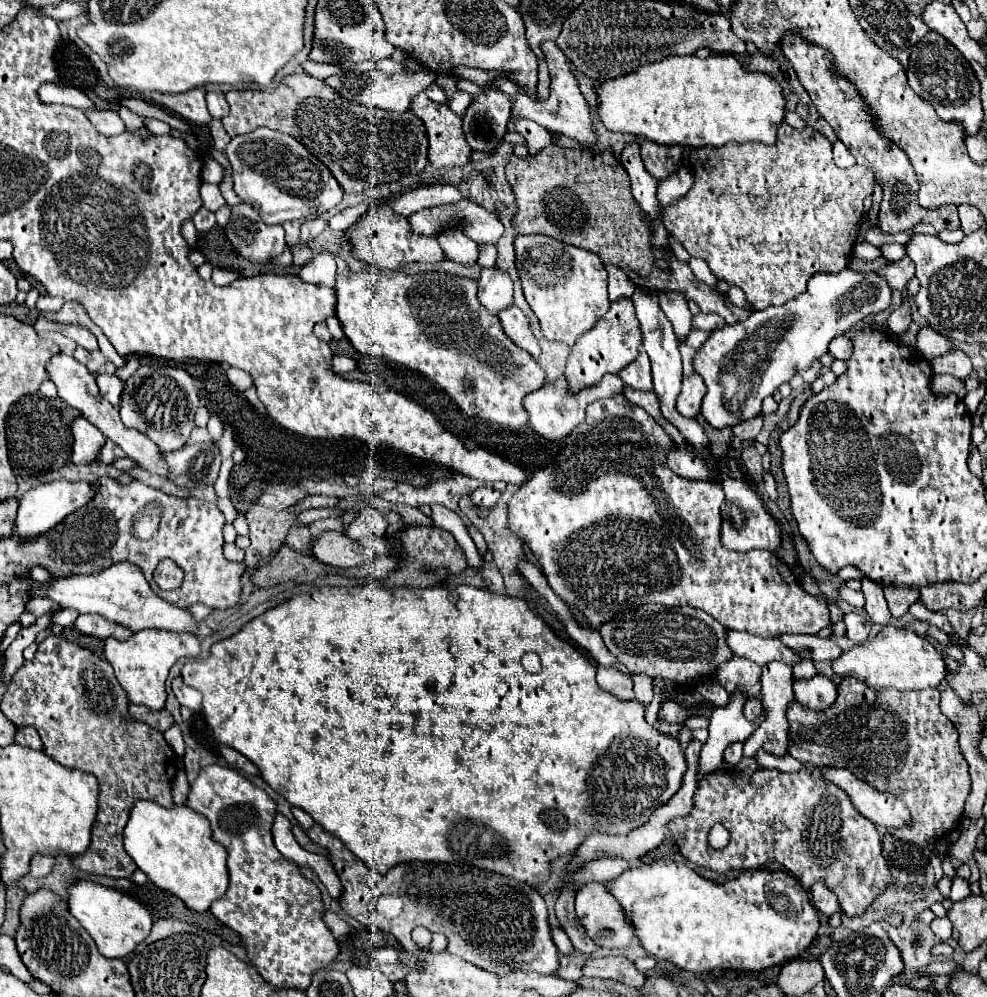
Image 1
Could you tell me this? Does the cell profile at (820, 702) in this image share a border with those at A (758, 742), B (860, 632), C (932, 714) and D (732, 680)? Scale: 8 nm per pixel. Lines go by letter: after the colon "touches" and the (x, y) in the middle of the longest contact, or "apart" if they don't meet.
A: touches (793, 690)
B: apart
C: touches (818, 709)
D: apart

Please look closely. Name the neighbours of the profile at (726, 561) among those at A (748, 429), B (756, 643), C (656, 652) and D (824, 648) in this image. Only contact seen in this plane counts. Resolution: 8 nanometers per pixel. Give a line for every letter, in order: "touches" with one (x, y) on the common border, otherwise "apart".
A: apart
B: touches (751, 633)
C: touches (667, 606)
D: touches (796, 633)

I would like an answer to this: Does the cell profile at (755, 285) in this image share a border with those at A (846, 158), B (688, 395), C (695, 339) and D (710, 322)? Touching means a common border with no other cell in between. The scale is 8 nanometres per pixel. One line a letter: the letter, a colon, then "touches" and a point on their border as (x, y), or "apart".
A: touches (835, 162)
B: apart
C: apart
D: apart

